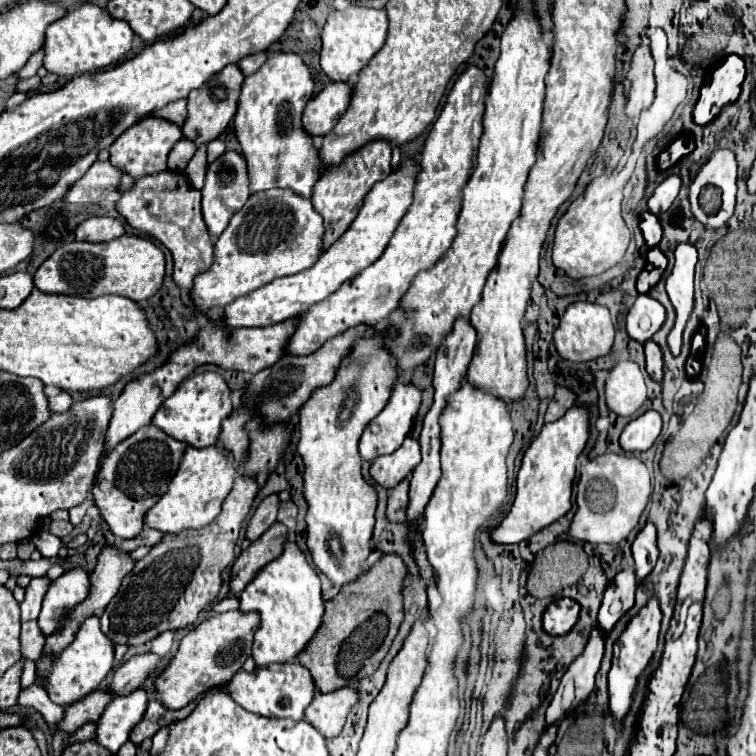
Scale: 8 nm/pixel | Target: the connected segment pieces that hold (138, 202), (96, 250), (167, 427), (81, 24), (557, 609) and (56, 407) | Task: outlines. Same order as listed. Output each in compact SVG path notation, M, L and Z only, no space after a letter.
M169 170L153 176L143 176L135 180L127 192L121 194L121 198L115 202L115 210L129 222L131 228L141 230L167 246L175 260L173 280L183 292L189 292L193 278L213 264L213 242L201 216L201 192L191 188L185 180L185 174Z
M121 236L101 244L77 240L63 244L37 268L33 284L37 290L51 294L69 294L81 298L119 294L131 298L133 302L143 302L161 288L163 276L165 256L151 240L139 236Z
M201 372L185 378L181 386L159 406L159 410L153 416L153 424L161 430L165 430L167 436L173 436L175 440L181 440L193 448L205 448L213 446L217 442L221 422L233 412L231 392L227 388L227 382L217 372Z
M83 4L77 10L67 12L63 18L55 20L47 28L45 46L43 46L43 52L45 52L43 66L47 68L47 72L53 72L57 76L97 72L119 62L119 58L131 50L133 36L135 34L127 22L115 20L109 12L105 12L99 6Z
M571 598L553 600L543 612L543 630L551 636L563 636L579 618L579 604Z
M47 388L47 400L49 400L49 410L51 412L65 412L73 404L73 398L65 390L51 390Z

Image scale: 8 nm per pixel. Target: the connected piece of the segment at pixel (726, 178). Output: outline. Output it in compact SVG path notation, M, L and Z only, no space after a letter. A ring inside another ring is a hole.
M717 148L717 150L711 152L709 160L699 168L697 176L693 178L693 182L689 186L691 210L693 210L695 218L701 224L721 228L733 216L735 194L737 194L737 162L735 162L735 154L731 150L727 150L727 148ZM707 184L713 184L713 186L717 186L721 190L721 200L723 202L721 202L721 208L715 214L707 214L699 206L699 194Z

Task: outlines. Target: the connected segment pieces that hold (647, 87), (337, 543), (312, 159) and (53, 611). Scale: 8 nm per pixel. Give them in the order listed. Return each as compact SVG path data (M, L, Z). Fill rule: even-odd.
M641 44L635 48L631 58L631 68L623 80L625 88L625 112L629 118L637 120L639 114L651 106L655 98L655 76L653 76L653 58L649 46Z
M377 332L371 338L355 340L351 352L341 362L331 384L315 388L299 410L299 442L297 452L303 458L303 496L307 500L307 548L311 552L313 564L321 570L335 586L343 586L353 582L361 574L361 562L371 554L371 534L375 524L375 508L377 508L377 492L365 482L361 474L361 456L357 450L359 438L365 426L385 408L391 388L397 382L397 368L393 368L393 360L389 360L389 352L381 348L381 340L385 334Z
M291 52L269 56L253 76L243 80L233 126L247 160L251 190L289 188L303 198L311 198L313 186L321 176L317 150L313 148L311 136L301 128L301 114L311 94L311 72L305 62Z
M77 568L53 580L37 620L41 634L51 636L53 628L59 628L61 620L65 620L65 616L85 600L85 596L89 596L89 574L85 570Z

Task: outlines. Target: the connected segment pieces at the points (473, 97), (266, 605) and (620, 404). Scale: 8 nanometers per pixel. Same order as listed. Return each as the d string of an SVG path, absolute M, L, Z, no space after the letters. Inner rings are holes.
M469 66L459 76L459 80L453 84L453 88L447 96L447 104L441 110L437 122L433 124L433 128L425 140L421 160L419 160L421 172L417 174L417 188L413 190L413 204L409 206L409 212L401 218L401 224L395 228L393 238L389 240L385 252L379 256L379 260L369 264L369 268L361 270L353 280L347 280L345 284L341 284L341 288L335 294L331 294L323 302L315 304L313 308L309 308L305 314L301 314L297 318L295 332L291 334L291 338L285 344L287 354L307 356L307 354L315 352L321 344L325 344L329 338L343 334L353 326L377 326L377 324L381 324L383 320L387 320L389 312L393 312L393 308L397 308L401 296L405 296L413 278L421 270L431 268L439 260L439 256L443 256L443 252L451 246L451 240L457 234L455 224L457 224L457 212L461 210L461 188L465 188L465 180L469 180L469 176L471 176L471 168L473 168L477 148L479 148L479 138L483 134L481 116L483 116L483 108L485 108L483 106L485 94L487 94L485 74L477 66Z
M287 540L283 554L265 564L245 586L245 590L239 594L239 610L253 610L261 616L261 624L253 640L253 658L257 666L289 662L307 646L307 642L319 630L323 618L321 580L295 540Z
M619 362L605 380L605 402L617 416L633 416L647 400L643 374L635 362Z

